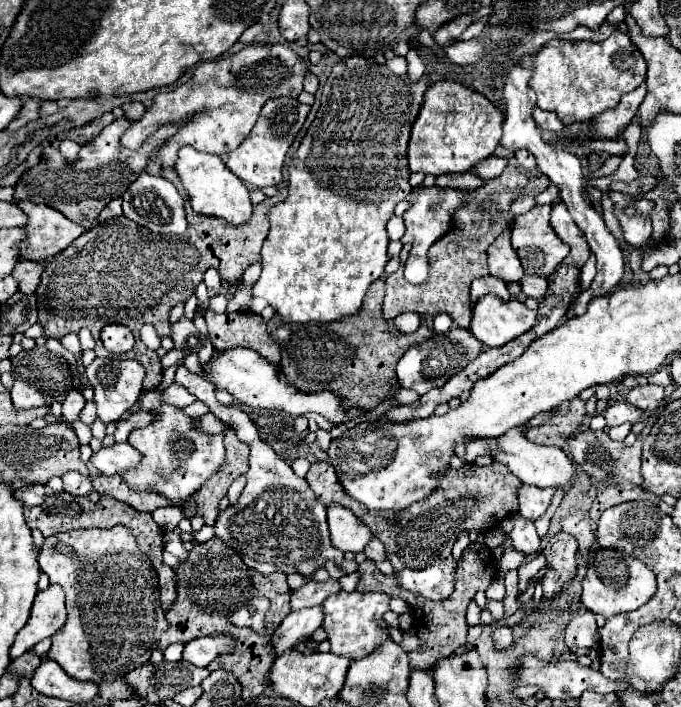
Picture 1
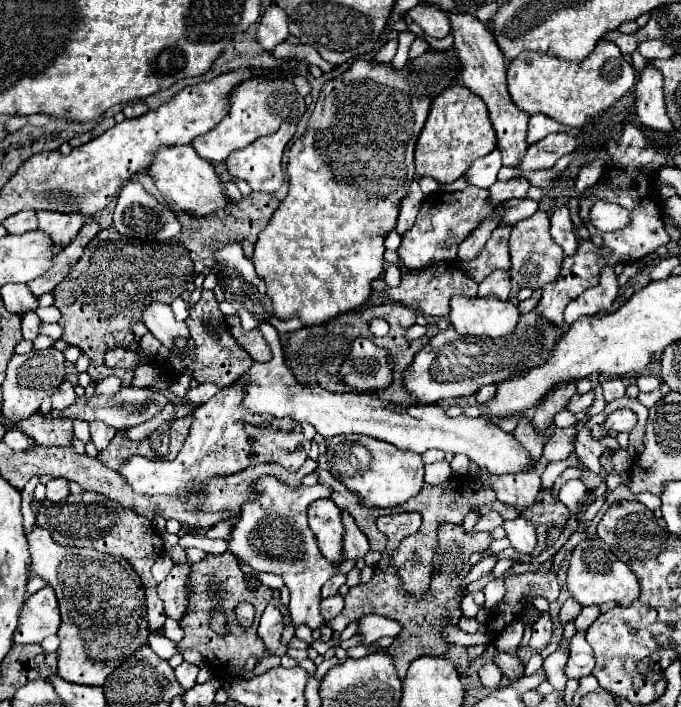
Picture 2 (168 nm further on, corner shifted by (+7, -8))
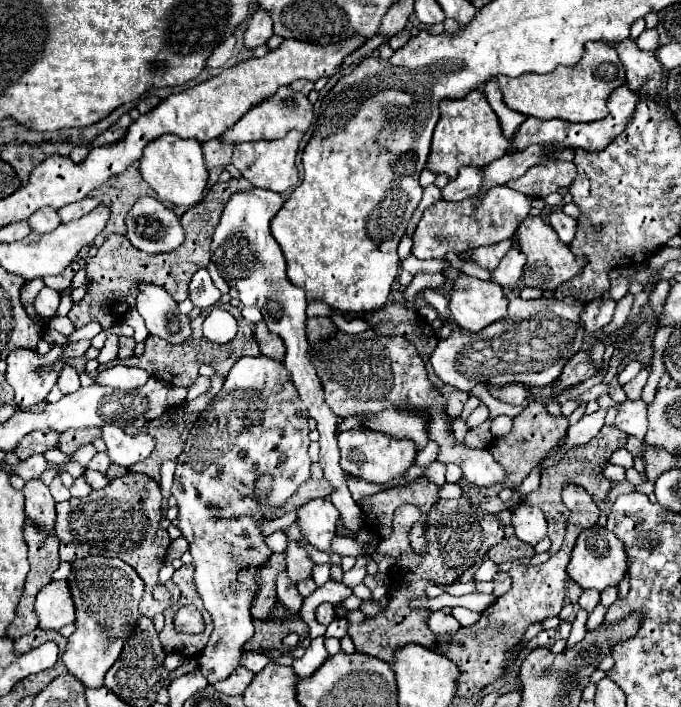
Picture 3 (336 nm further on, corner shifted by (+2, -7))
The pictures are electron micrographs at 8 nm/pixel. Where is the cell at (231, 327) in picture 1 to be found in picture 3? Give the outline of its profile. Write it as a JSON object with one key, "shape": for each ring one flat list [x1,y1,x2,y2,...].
{"shape":[[258,321,254,325,254,337,260,343,260,353,262,355,266,355,266,357,270,357,274,361,282,361,282,357,284,357,282,339,270,335,270,331,266,329,266,323,264,321]]}

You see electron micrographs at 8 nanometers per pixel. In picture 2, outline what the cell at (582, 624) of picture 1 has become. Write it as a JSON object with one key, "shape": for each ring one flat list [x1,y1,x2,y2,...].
{"shape":[[587,606,581,610,581,614,575,618,575,626,577,630,587,630,597,618,599,618,599,606]]}

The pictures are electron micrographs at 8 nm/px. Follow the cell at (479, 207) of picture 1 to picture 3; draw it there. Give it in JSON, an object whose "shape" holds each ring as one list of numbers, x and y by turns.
{"shape":[[548,161,546,165,538,165,534,169,528,169,528,173,516,181,512,181,508,187,528,195,528,197,546,197,560,187,570,187,570,183,576,177,574,163,560,163,560,161]]}

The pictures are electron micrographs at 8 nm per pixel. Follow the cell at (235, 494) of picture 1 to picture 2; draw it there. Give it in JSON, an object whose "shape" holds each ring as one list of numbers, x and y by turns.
{"shape":[[221,520,221,522,217,522,211,530,207,530,207,538,210,539,220,539,227,540,230,537,231,532,231,524,227,522,227,520]]}

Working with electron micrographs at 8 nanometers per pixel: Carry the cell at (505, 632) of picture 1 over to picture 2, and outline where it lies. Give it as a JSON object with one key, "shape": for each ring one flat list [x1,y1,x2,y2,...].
{"shape":[[499,654,499,656,495,656,493,658,493,662,501,668,501,672,507,676,507,678,511,678,511,680,519,680,521,676,523,676,523,664,519,662,519,658,517,656,513,656,513,654]]}

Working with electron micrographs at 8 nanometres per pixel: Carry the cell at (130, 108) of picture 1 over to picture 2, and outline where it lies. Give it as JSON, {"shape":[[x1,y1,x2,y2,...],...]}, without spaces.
{"shape":[[133,102,133,104,127,104,127,106,123,108,123,114,125,114,125,118,139,118,139,116,143,116,147,110,149,110,149,108,147,108,143,102]]}

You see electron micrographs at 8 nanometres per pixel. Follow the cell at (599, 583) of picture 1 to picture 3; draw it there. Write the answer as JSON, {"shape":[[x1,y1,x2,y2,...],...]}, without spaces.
{"shape":[[590,527,584,529,576,541,570,565,568,565,568,577,572,581,576,581,582,589,596,589,596,591,604,591,606,587,614,587,620,585,620,581,626,577,628,571,628,557,624,553,624,545,622,541,618,541,618,537,614,537,614,533,610,533,606,527]]}

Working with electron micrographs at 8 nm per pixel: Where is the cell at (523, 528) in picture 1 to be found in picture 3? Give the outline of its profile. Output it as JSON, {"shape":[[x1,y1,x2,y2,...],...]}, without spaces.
{"shape":[[518,505,512,515,512,527,516,537,528,545,536,545,546,537,546,519,538,507]]}

